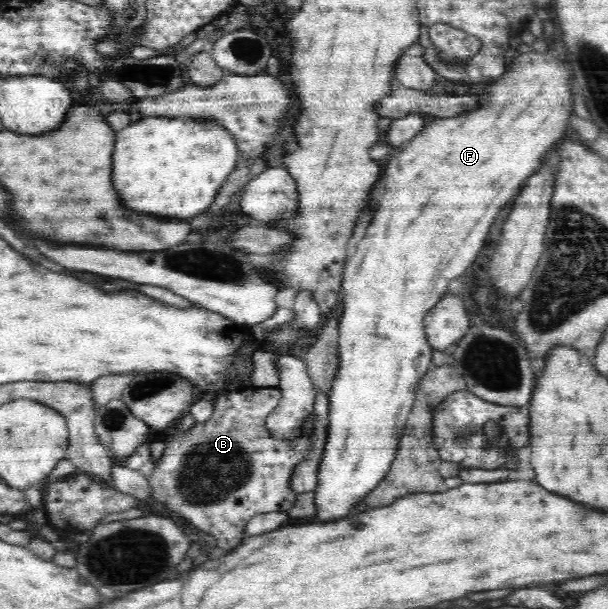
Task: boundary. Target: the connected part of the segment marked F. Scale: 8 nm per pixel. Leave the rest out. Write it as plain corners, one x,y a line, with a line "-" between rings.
551,49
549,53
523,53
517,55
511,63
511,69
503,73
499,81
487,87
487,93
481,95
481,105
479,109
473,109
471,112
459,113
456,116
447,118
435,118
433,123
427,123
423,129
415,134
403,151
399,153
397,159
391,159
385,173
385,195
379,201
377,211
374,211
367,235
363,236
357,244
357,250
350,260
346,261
344,274
342,277
343,295
343,315
341,321
338,321
338,368
328,393
329,400
329,425
326,444
317,472
319,485
316,485
315,505
317,505
317,517
319,521
333,521
335,517
347,517
349,511
357,505
357,501
364,499
370,492
373,492
379,481
387,475
389,467
393,464
393,459
397,454
400,437
403,436
403,429
407,421
411,408
415,401
415,393
418,393
420,381
425,377
425,373
436,367
432,360
434,349
429,345
424,330
424,319
426,313
442,298
447,295
449,282
452,279
462,279
466,270
471,266
475,257
481,249
485,249
484,241
489,235
489,227
495,221
499,211
513,197
513,194
520,191
526,179
533,175
543,164
541,157
550,152
553,146
557,145
563,133
567,131
569,115
573,111
573,73
565,65
567,54
561,49

